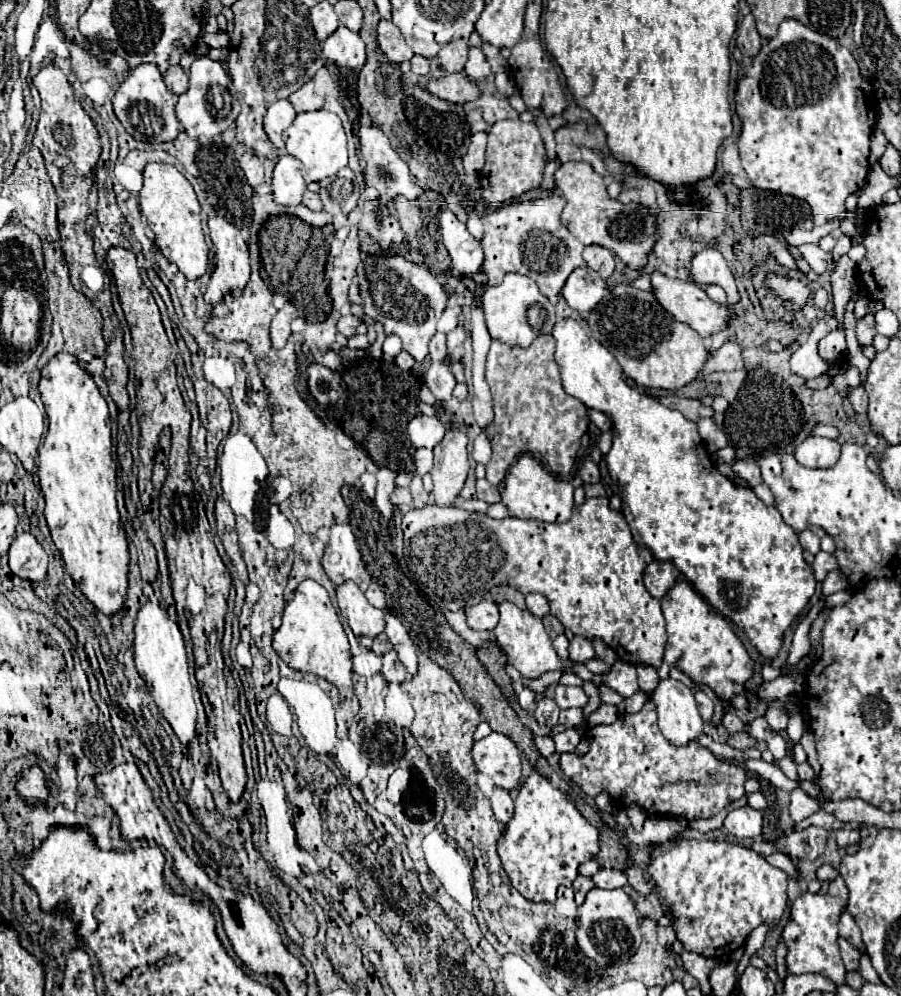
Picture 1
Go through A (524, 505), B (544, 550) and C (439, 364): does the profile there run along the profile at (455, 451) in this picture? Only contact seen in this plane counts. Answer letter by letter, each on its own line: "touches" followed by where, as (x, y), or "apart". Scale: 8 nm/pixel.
A: apart
B: touches (441, 505)
C: apart

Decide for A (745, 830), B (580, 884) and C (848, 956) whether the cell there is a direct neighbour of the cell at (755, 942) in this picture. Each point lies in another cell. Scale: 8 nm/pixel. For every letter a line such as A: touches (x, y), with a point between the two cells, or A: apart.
A: apart
B: apart
C: apart

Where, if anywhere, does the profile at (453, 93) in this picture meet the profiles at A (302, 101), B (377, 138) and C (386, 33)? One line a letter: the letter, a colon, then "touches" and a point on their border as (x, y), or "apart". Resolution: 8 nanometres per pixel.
A: apart
B: apart
C: apart

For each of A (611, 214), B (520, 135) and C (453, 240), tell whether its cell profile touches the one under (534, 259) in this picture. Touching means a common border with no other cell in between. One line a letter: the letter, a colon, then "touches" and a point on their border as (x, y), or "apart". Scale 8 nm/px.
A: touches (562, 210)
B: touches (502, 205)
C: touches (483, 253)

